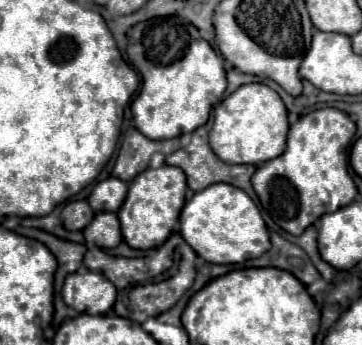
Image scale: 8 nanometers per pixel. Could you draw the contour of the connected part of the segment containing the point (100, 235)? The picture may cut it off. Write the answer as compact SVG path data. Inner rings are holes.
M100 212L94 220L84 228L84 238L88 244L96 244L100 248L114 248L122 242L120 222L114 212Z

